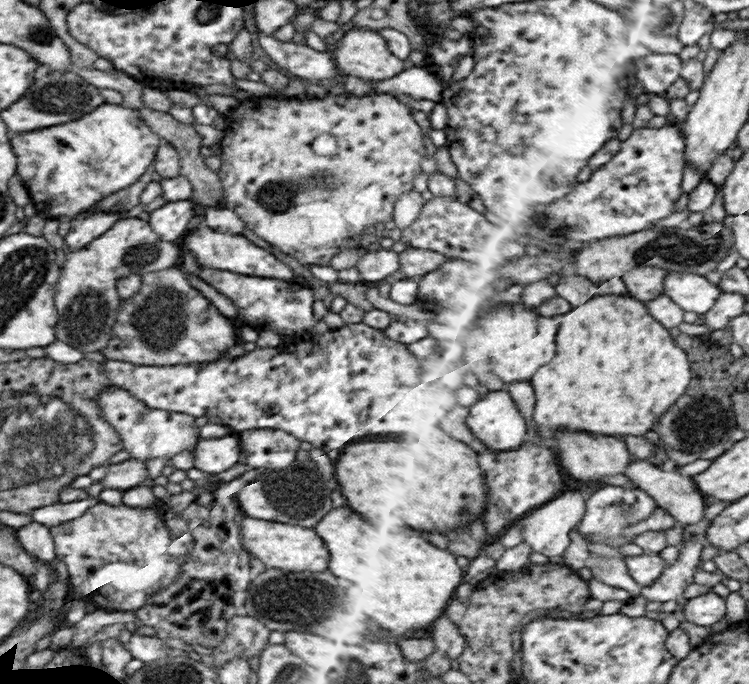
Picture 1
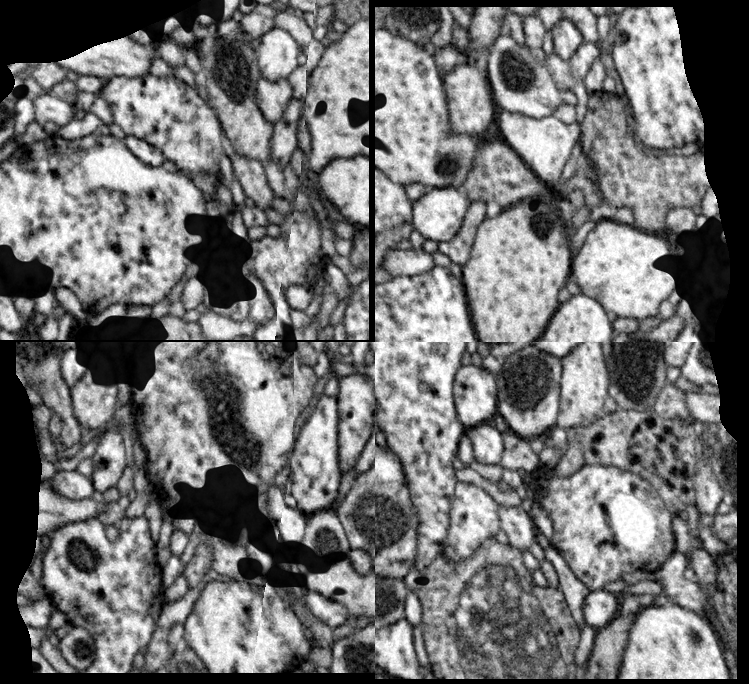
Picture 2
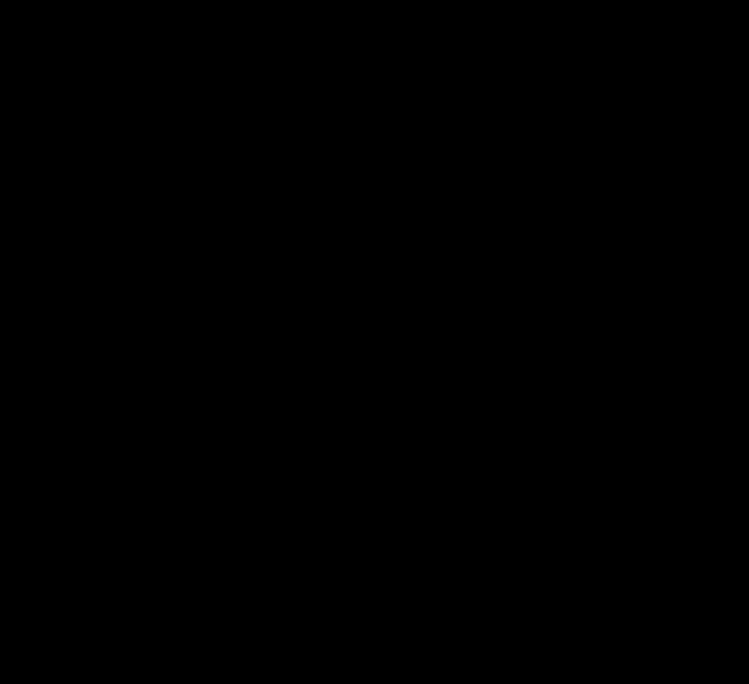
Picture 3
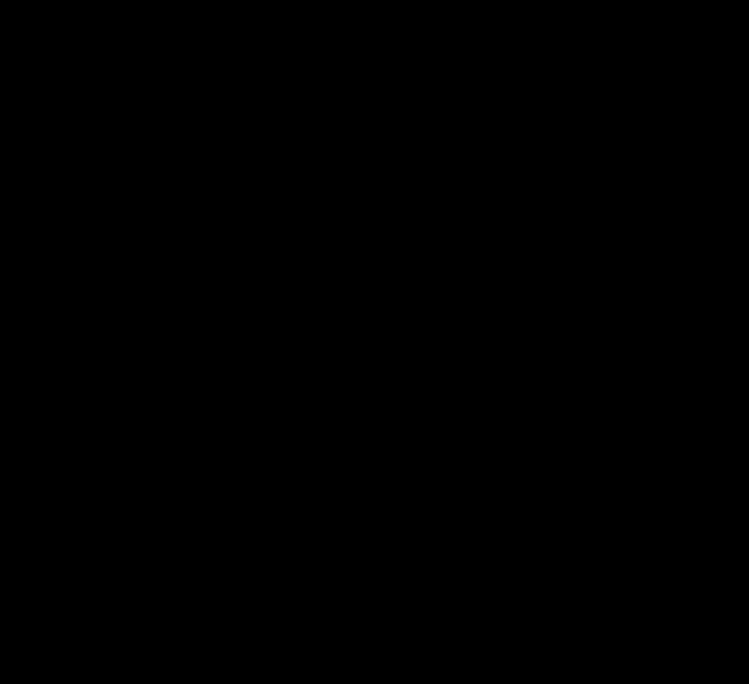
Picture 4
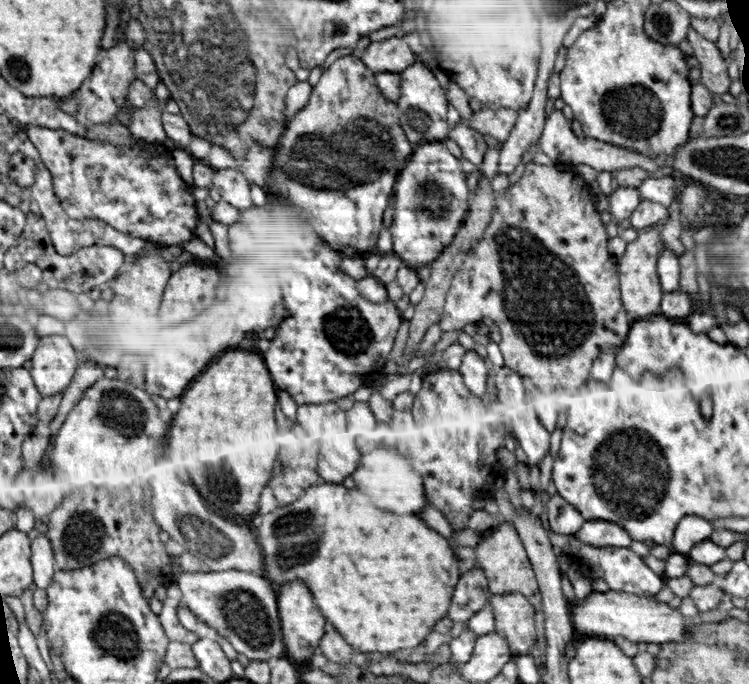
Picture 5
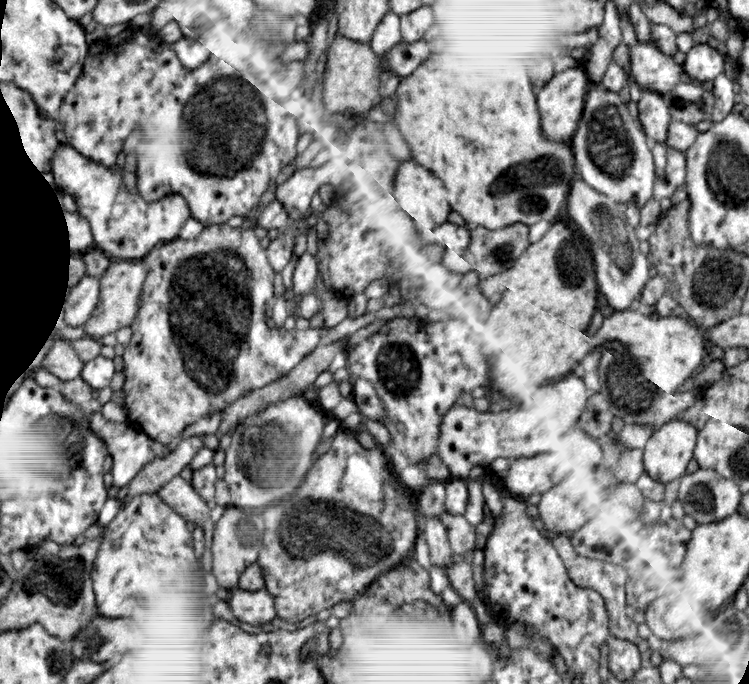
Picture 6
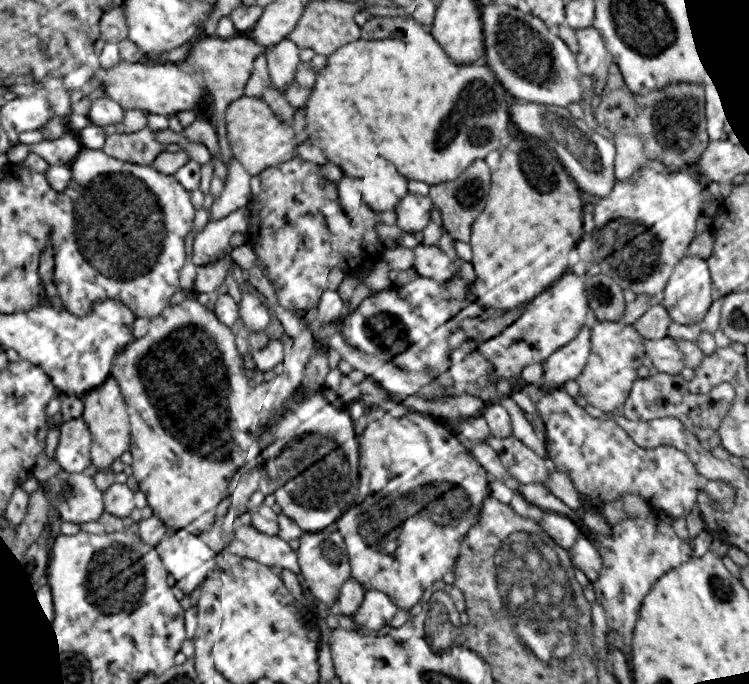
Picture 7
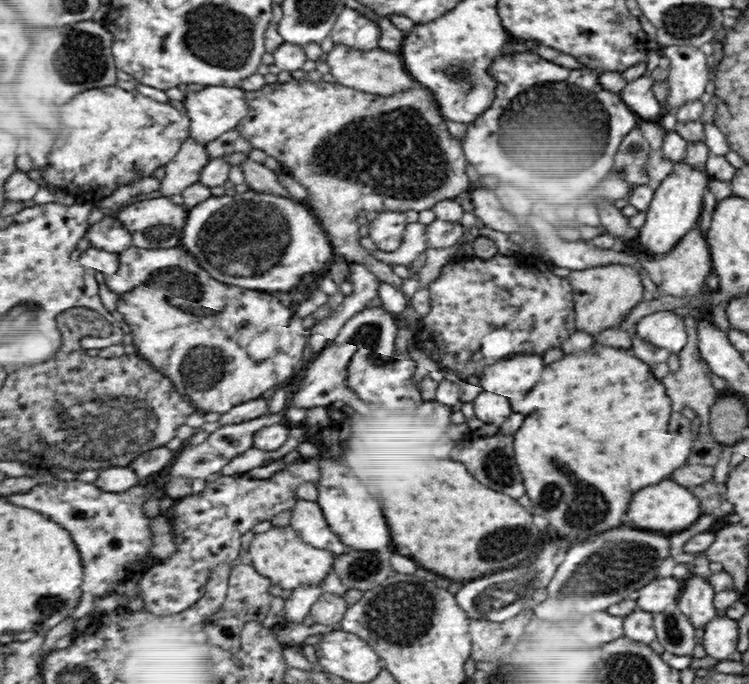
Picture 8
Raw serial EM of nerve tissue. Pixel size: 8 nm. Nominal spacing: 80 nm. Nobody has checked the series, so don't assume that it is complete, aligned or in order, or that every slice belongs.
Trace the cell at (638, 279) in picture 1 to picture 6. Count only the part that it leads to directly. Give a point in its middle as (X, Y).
(362, 5)

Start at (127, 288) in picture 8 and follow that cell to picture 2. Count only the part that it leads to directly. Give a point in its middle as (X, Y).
(330, 611)

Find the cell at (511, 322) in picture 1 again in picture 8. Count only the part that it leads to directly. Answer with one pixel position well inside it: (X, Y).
(507, 382)

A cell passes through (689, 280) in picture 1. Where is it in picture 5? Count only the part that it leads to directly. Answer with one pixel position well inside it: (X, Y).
(491, 652)

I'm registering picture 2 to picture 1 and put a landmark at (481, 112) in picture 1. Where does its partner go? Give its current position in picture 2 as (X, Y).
(106, 276)

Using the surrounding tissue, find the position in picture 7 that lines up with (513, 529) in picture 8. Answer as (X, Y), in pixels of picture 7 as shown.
(521, 159)

